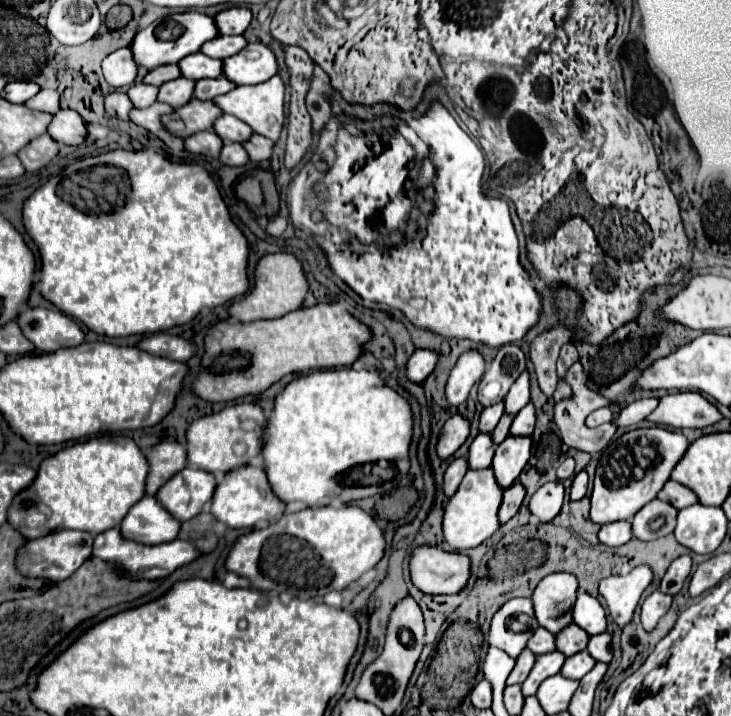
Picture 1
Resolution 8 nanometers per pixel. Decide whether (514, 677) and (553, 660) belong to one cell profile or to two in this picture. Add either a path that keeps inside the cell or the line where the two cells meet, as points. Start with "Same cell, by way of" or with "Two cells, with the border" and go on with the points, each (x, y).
Two cells, with the border (522, 685), (522, 683), (527, 679), (527, 676), (529, 676), (529, 674), (531, 673), (531, 670), (533, 669), (533, 666), (535, 666), (538, 657)

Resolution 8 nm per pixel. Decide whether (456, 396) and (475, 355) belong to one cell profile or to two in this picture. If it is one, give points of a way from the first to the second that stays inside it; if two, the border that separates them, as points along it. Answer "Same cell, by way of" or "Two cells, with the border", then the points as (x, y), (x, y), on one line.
Same cell, by way of (459, 397)

